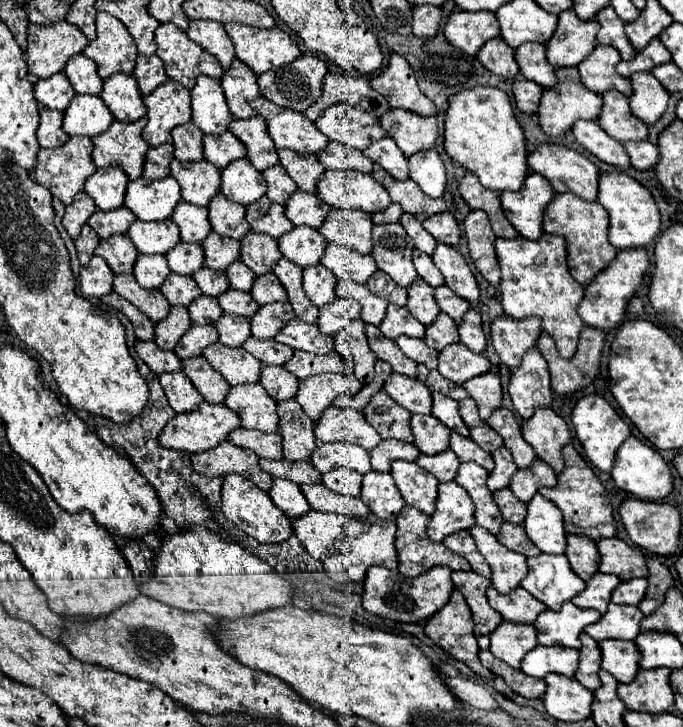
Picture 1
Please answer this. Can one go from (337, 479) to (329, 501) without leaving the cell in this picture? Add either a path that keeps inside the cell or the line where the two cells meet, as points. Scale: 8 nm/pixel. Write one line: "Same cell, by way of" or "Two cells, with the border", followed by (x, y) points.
Two cells, with the border (322, 483), (324, 484), (324, 486), (327, 486), (330, 490), (332, 490), (332, 492), (336, 492), (336, 494), (353, 496), (354, 498), (360, 497)

